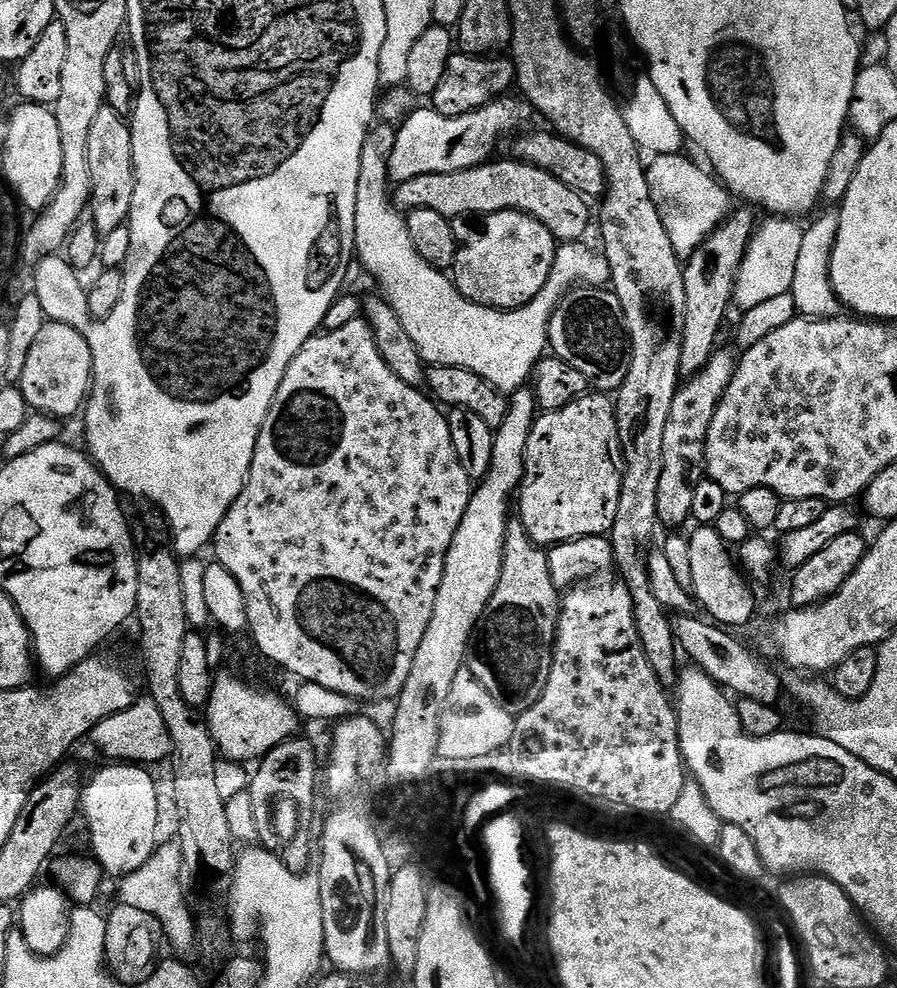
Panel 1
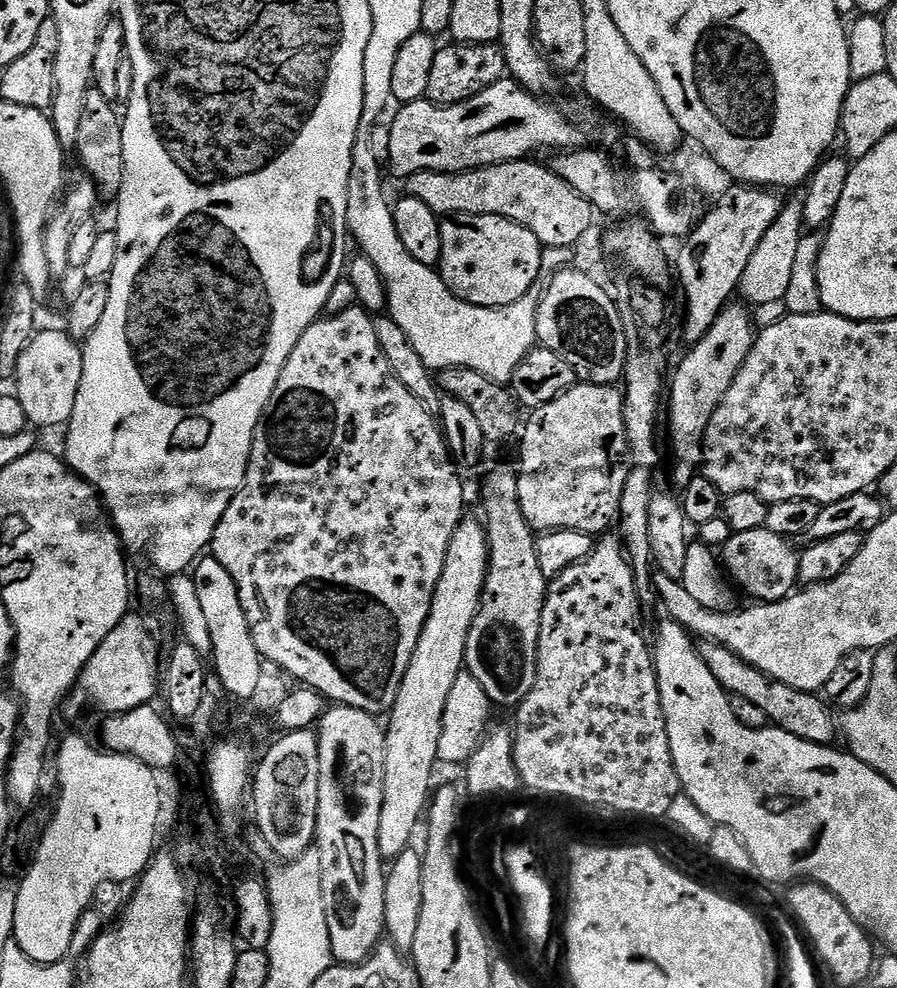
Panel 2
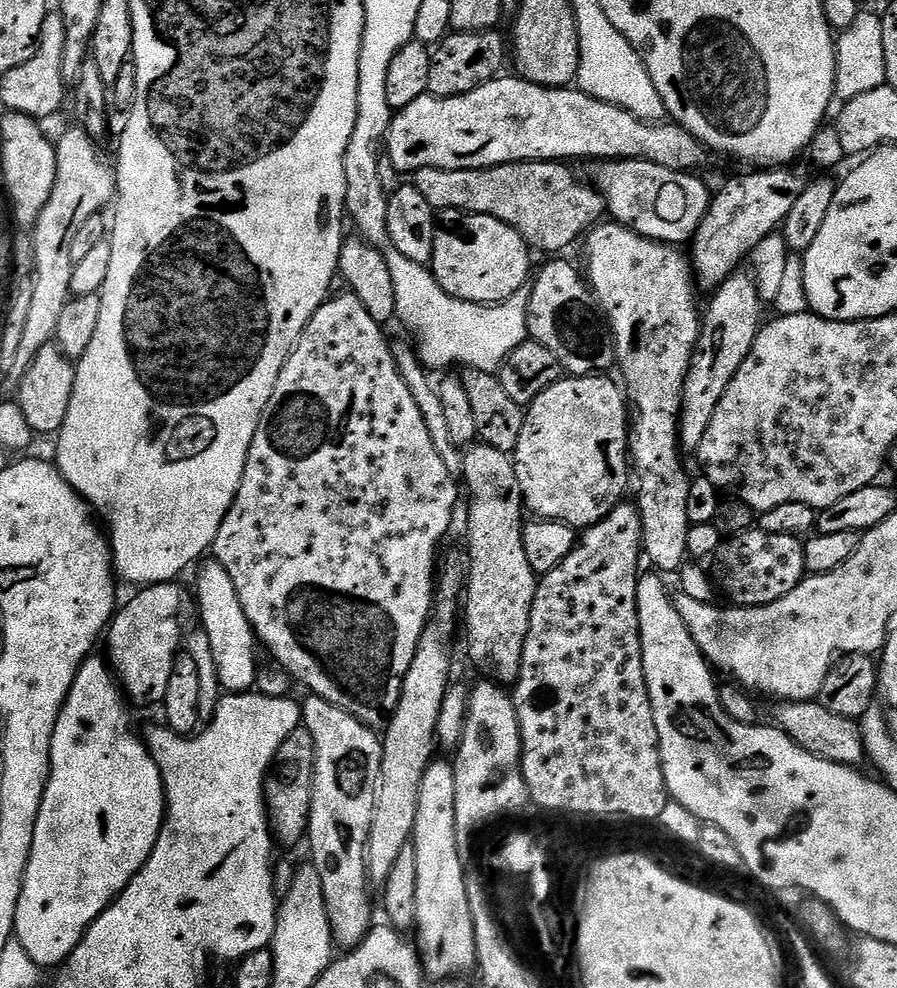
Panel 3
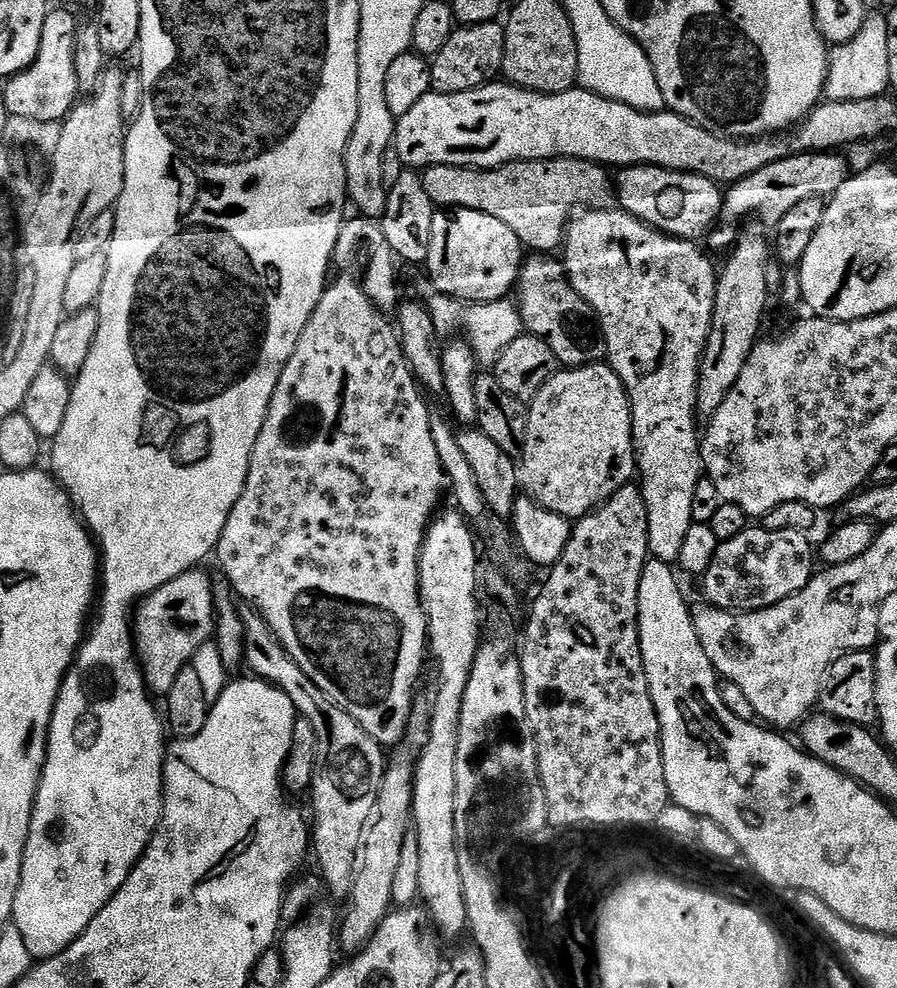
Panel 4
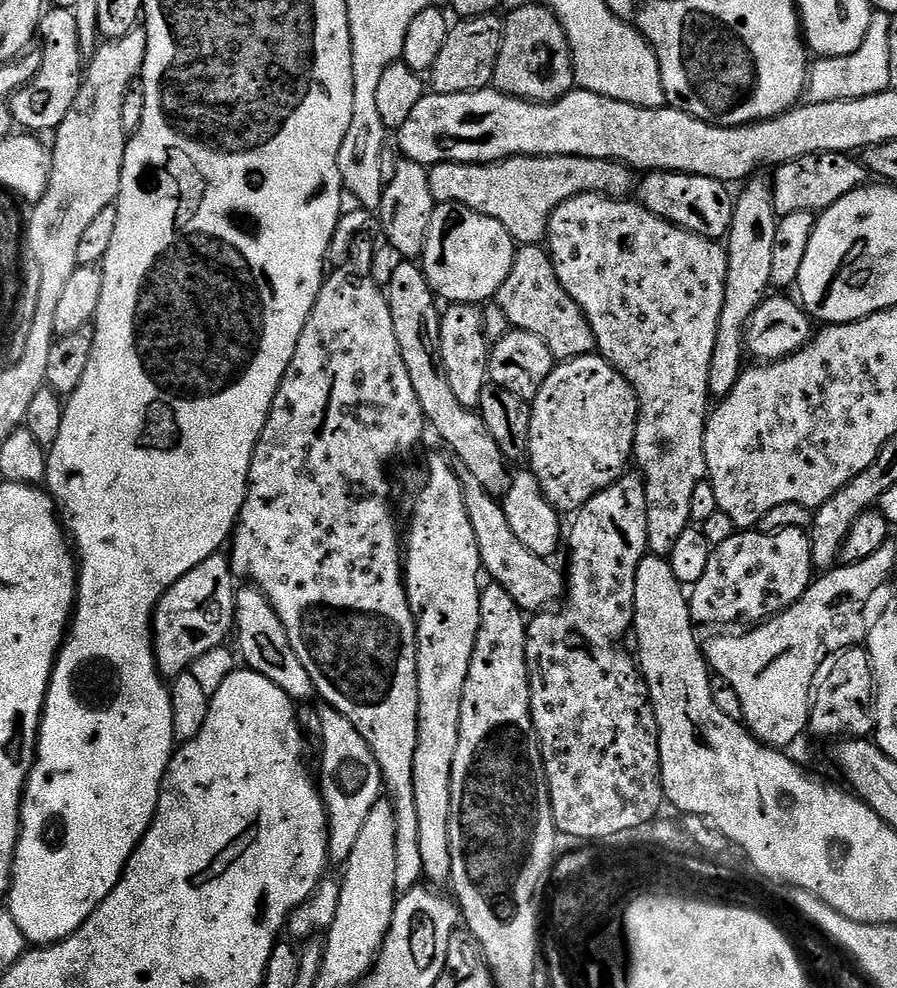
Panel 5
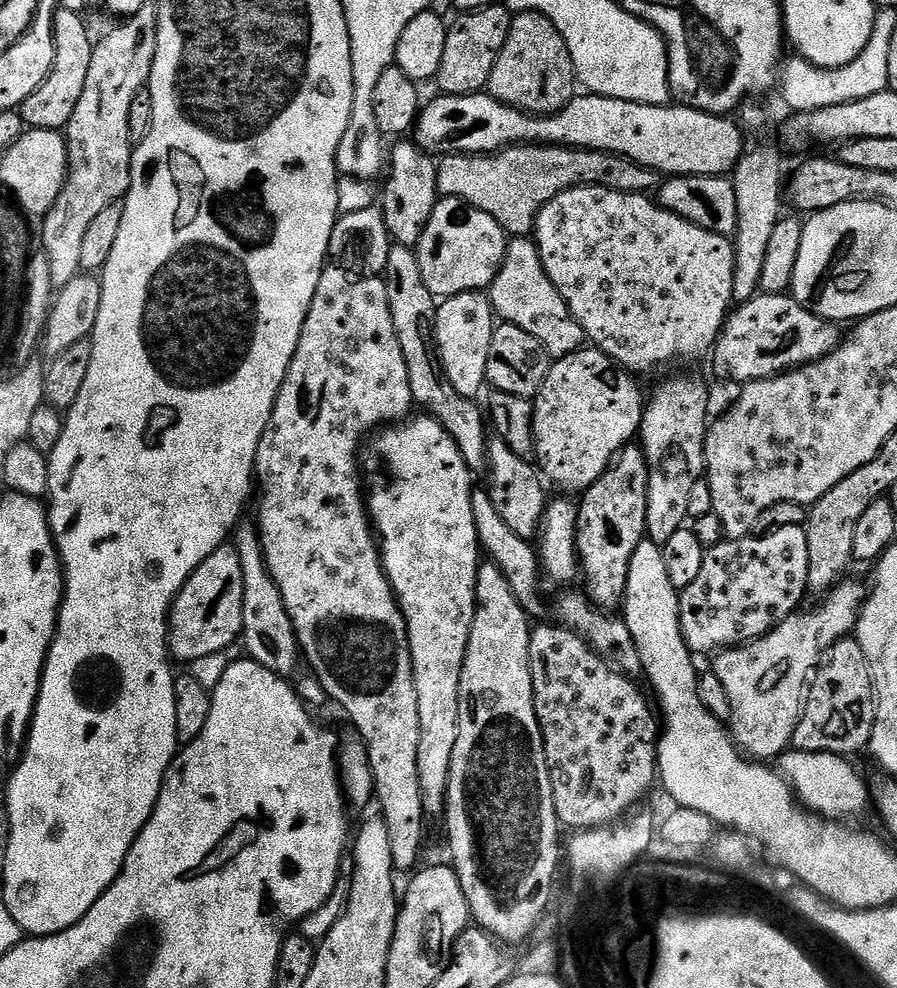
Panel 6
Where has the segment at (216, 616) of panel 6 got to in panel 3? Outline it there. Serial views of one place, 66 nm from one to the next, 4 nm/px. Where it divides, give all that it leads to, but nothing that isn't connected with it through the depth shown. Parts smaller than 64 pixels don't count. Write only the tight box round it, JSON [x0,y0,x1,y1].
[107,582,194,706]

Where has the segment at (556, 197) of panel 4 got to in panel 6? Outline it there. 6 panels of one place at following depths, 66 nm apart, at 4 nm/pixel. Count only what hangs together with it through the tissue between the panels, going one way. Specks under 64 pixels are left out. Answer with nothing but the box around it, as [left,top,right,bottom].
[436,144,657,238]

